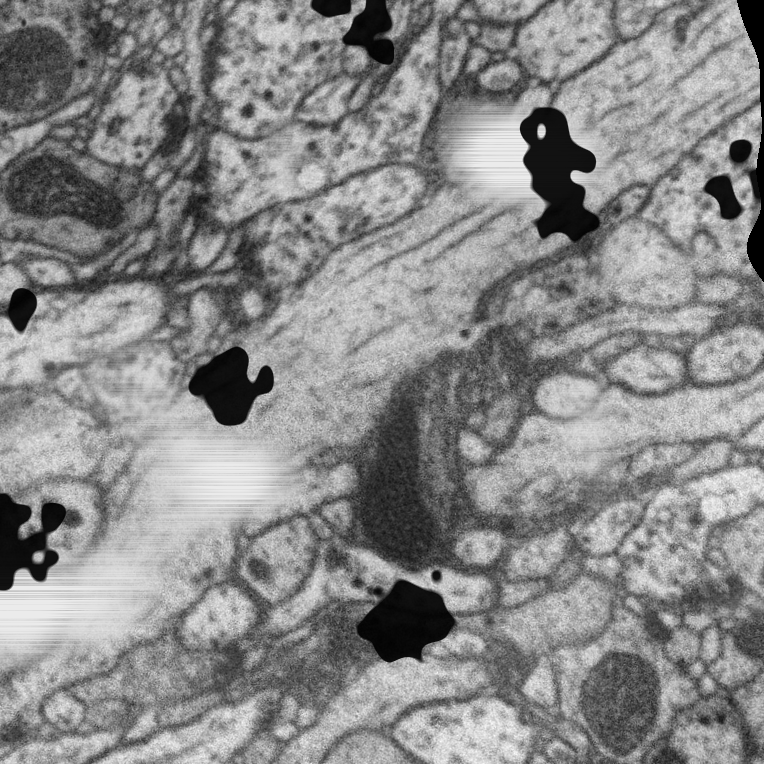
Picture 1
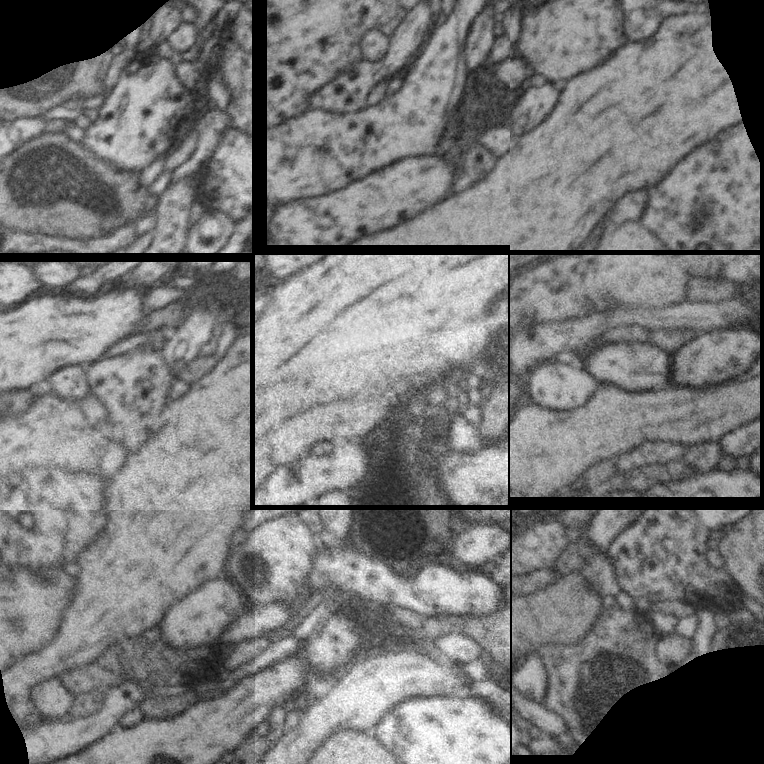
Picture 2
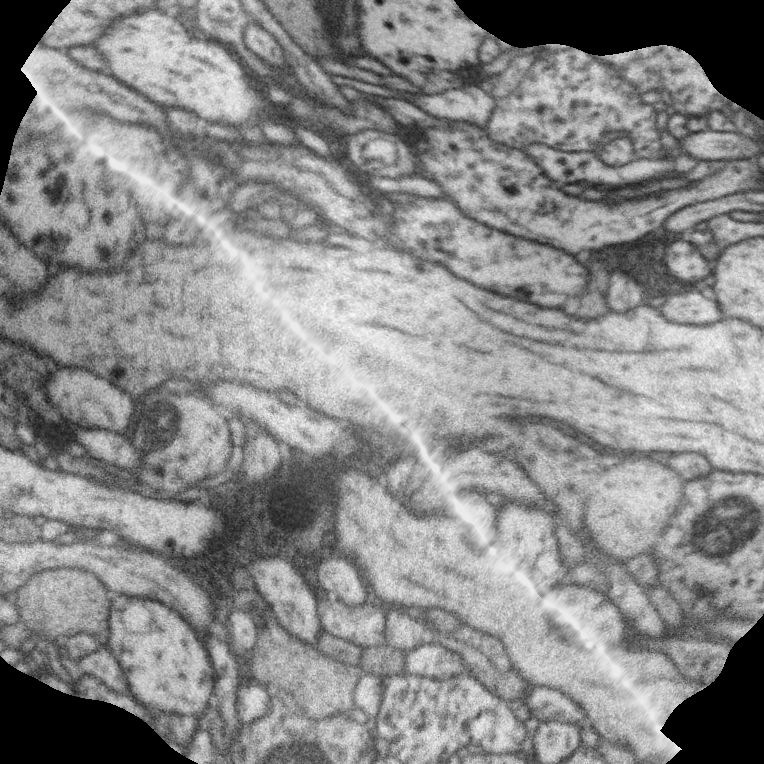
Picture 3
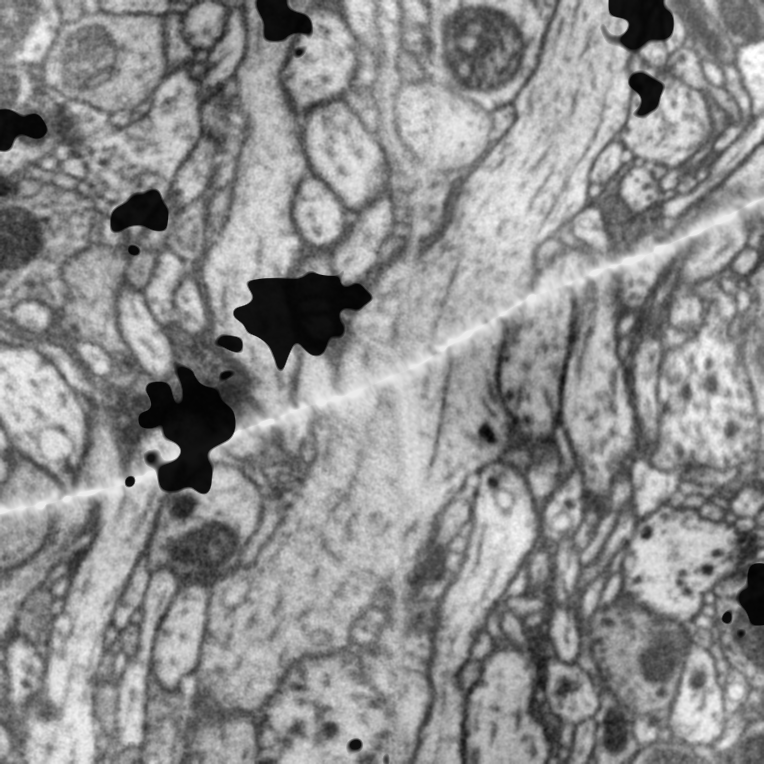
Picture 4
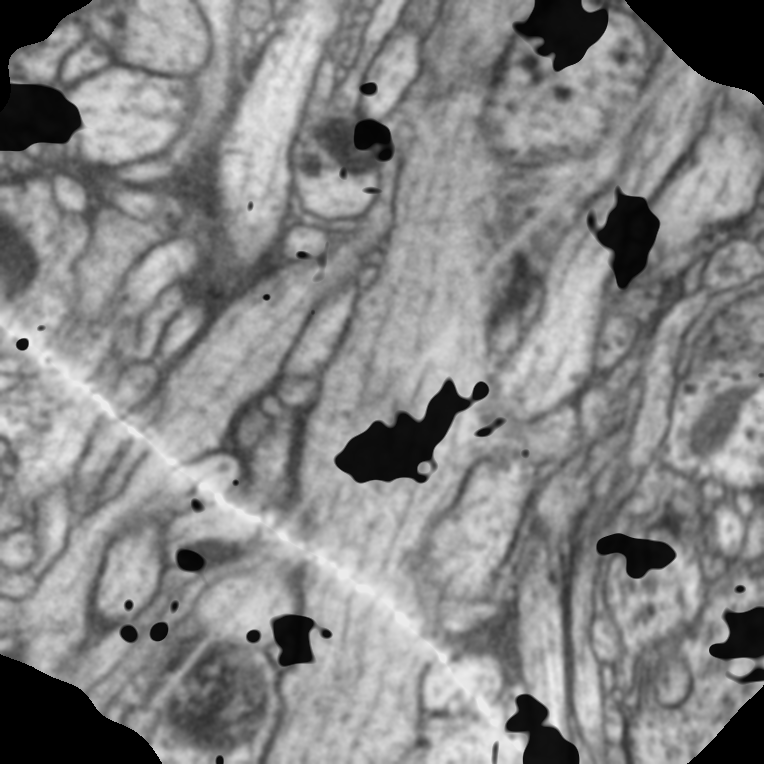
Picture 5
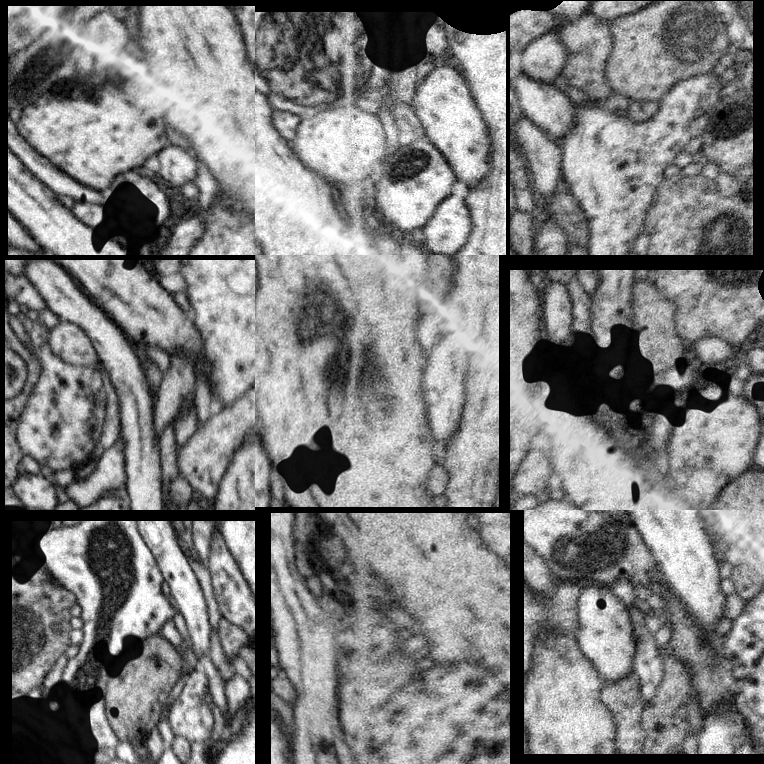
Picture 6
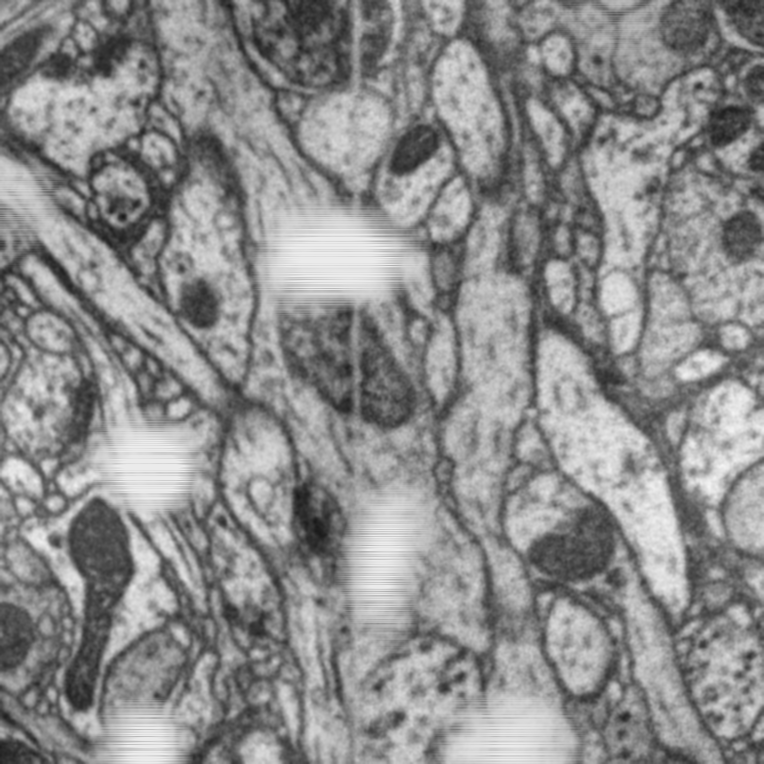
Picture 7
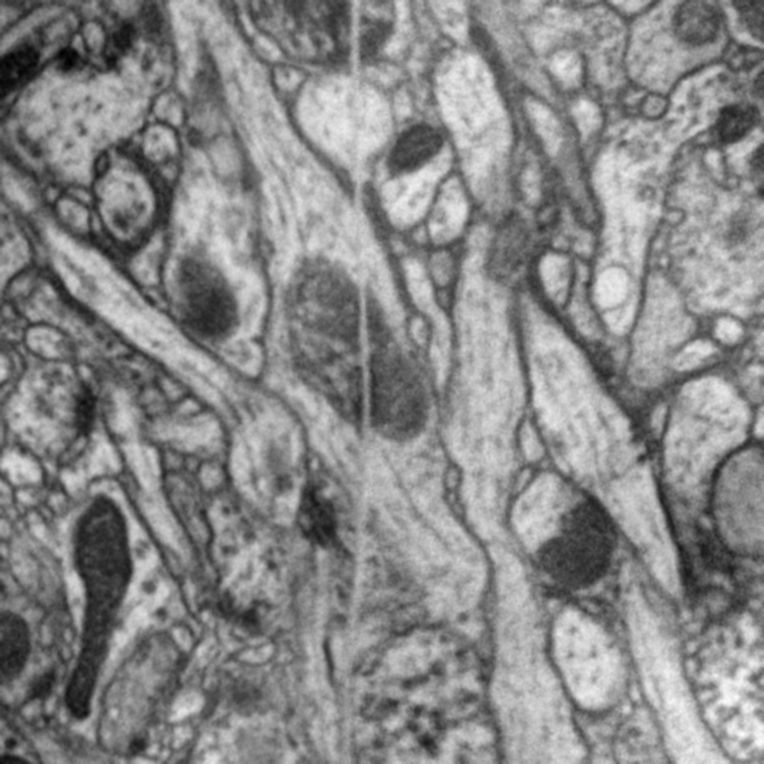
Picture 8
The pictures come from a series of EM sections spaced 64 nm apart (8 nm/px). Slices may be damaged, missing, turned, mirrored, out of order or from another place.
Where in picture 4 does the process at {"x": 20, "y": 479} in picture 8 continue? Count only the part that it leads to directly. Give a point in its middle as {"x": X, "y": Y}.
{"x": 747, "y": 502}

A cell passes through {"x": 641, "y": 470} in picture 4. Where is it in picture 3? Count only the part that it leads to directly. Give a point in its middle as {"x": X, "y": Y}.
{"x": 471, "y": 104}

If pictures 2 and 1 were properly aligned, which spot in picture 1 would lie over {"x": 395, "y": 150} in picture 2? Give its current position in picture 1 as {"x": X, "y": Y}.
{"x": 376, "y": 160}

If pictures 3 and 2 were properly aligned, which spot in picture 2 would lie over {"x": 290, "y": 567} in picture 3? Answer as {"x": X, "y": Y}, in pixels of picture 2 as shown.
{"x": 440, "y": 573}

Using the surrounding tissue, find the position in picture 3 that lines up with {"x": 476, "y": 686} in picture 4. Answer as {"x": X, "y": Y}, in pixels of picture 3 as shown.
{"x": 180, "y": 106}

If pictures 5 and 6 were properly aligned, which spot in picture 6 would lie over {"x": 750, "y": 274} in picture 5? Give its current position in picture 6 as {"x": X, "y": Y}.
{"x": 176, "y": 711}

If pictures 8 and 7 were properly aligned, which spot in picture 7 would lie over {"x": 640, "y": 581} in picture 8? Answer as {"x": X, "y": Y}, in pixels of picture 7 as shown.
{"x": 642, "y": 577}

